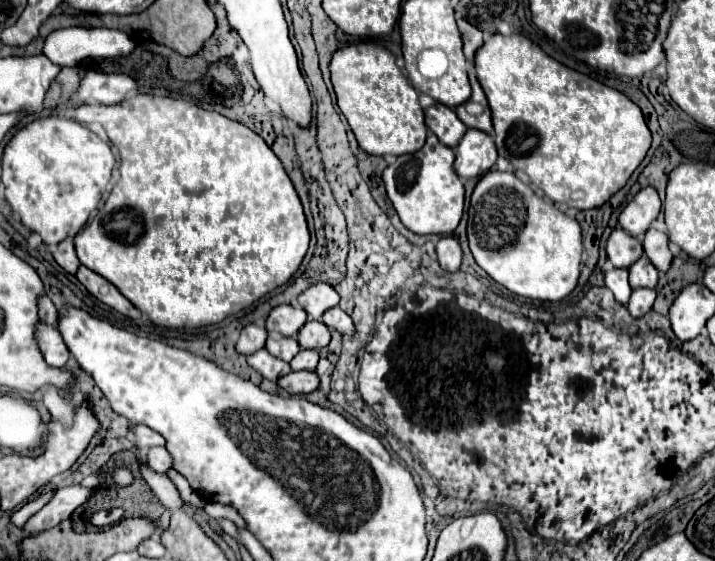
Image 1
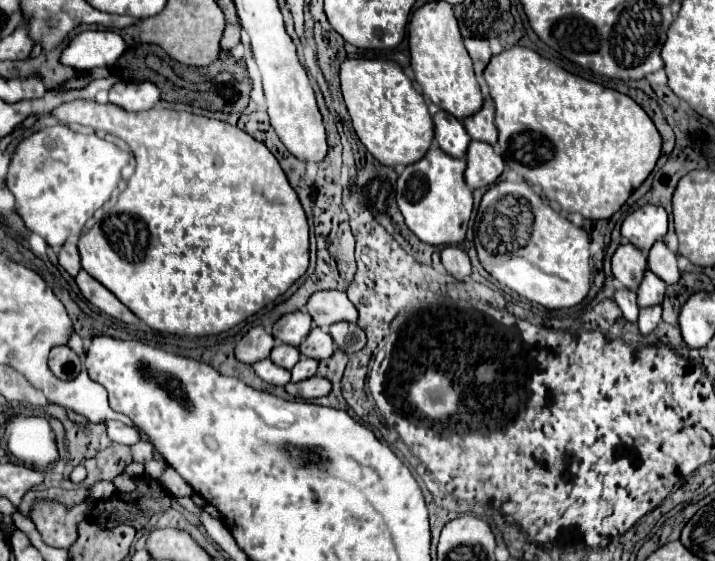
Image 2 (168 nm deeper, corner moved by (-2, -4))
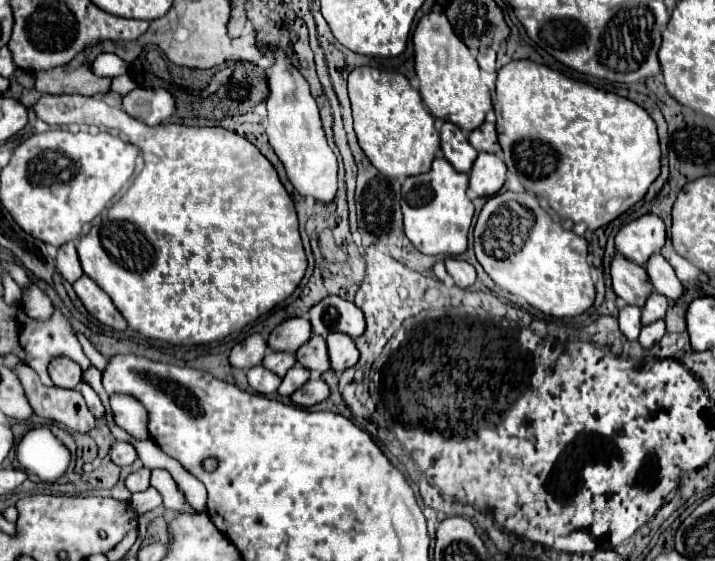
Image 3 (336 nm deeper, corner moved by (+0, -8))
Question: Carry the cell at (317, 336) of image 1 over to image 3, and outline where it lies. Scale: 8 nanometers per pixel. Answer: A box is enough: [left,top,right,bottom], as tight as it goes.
[296,336,330,374]

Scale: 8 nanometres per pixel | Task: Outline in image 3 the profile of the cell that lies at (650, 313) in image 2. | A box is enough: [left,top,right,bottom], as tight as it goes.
[638,320,666,348]

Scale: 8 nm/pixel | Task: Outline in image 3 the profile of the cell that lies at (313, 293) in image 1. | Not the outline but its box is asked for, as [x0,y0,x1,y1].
[310,296,366,340]

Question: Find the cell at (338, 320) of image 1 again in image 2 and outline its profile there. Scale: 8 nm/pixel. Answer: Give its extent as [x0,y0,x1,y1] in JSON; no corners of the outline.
[330,322,366,354]

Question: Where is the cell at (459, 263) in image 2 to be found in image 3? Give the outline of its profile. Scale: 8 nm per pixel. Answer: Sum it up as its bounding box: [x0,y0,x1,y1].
[446,258,476,288]

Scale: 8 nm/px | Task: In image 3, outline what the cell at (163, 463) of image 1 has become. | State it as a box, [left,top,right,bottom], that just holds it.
[110,440,138,466]

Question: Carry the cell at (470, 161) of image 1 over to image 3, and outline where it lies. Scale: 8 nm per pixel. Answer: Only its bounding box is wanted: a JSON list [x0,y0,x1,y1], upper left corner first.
[470,154,506,196]

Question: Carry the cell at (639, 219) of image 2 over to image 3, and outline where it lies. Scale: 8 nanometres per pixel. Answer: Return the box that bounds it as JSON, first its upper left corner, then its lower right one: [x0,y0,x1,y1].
[616,214,666,266]

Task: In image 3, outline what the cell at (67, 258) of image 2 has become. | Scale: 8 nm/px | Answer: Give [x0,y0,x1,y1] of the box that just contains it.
[56,242,84,284]

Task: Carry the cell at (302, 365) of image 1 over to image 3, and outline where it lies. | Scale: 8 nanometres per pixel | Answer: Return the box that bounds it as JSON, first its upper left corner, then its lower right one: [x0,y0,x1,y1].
[278,364,310,396]

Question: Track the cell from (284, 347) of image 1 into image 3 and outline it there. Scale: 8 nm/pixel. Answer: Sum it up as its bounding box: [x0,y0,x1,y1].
[262,352,296,378]

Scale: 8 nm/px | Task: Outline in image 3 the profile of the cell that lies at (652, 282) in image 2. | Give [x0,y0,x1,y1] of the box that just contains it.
[642,292,668,326]

